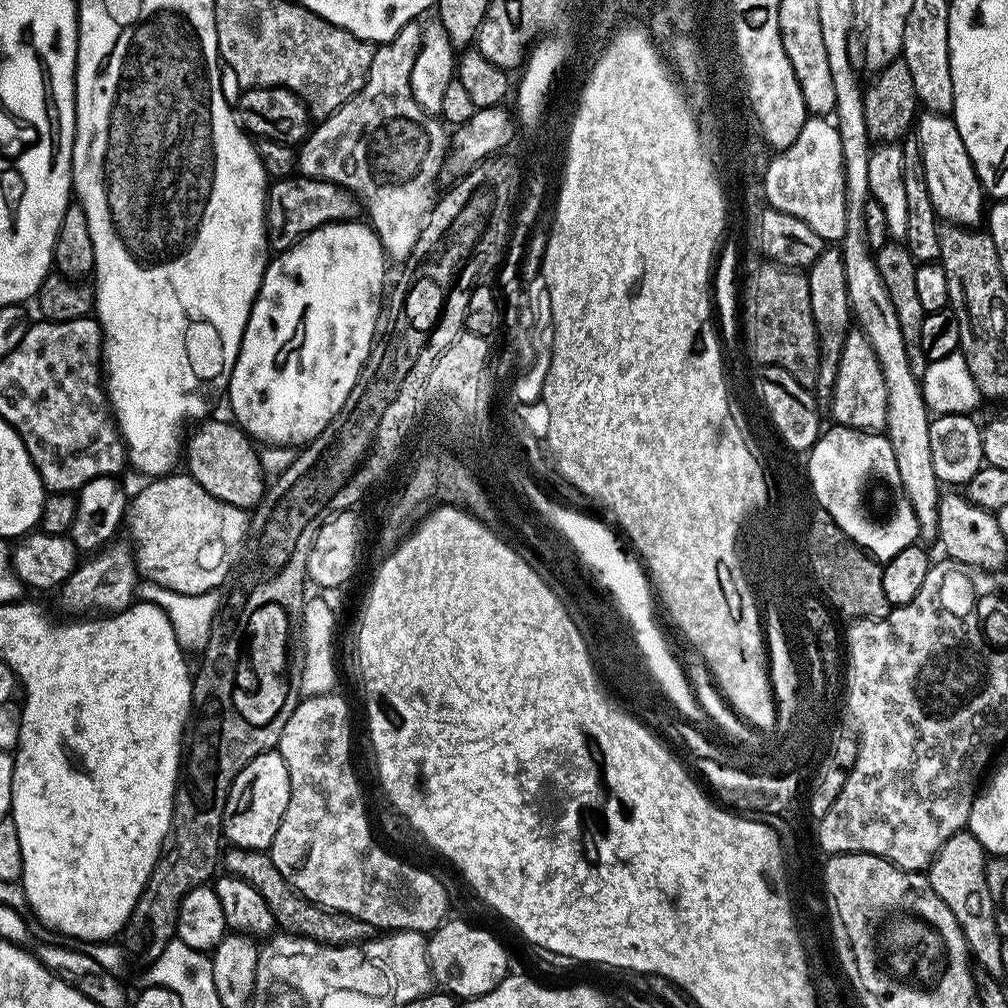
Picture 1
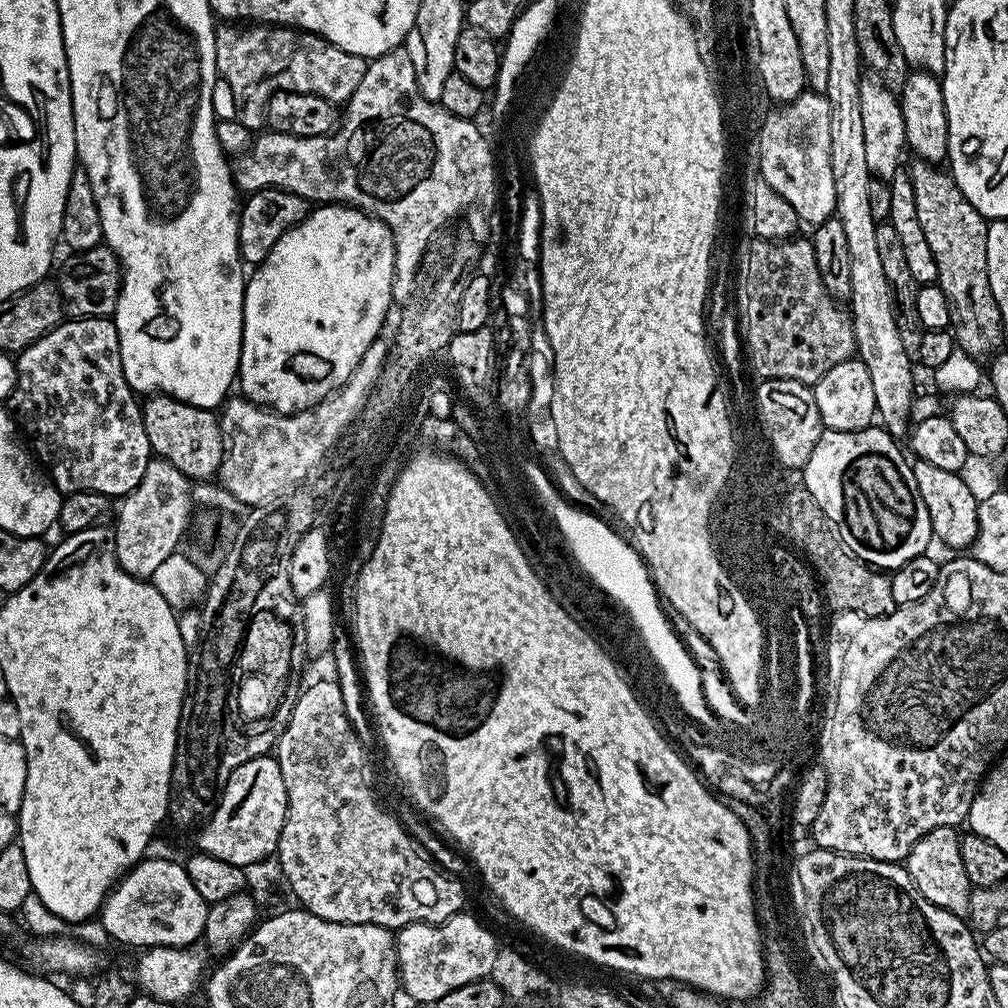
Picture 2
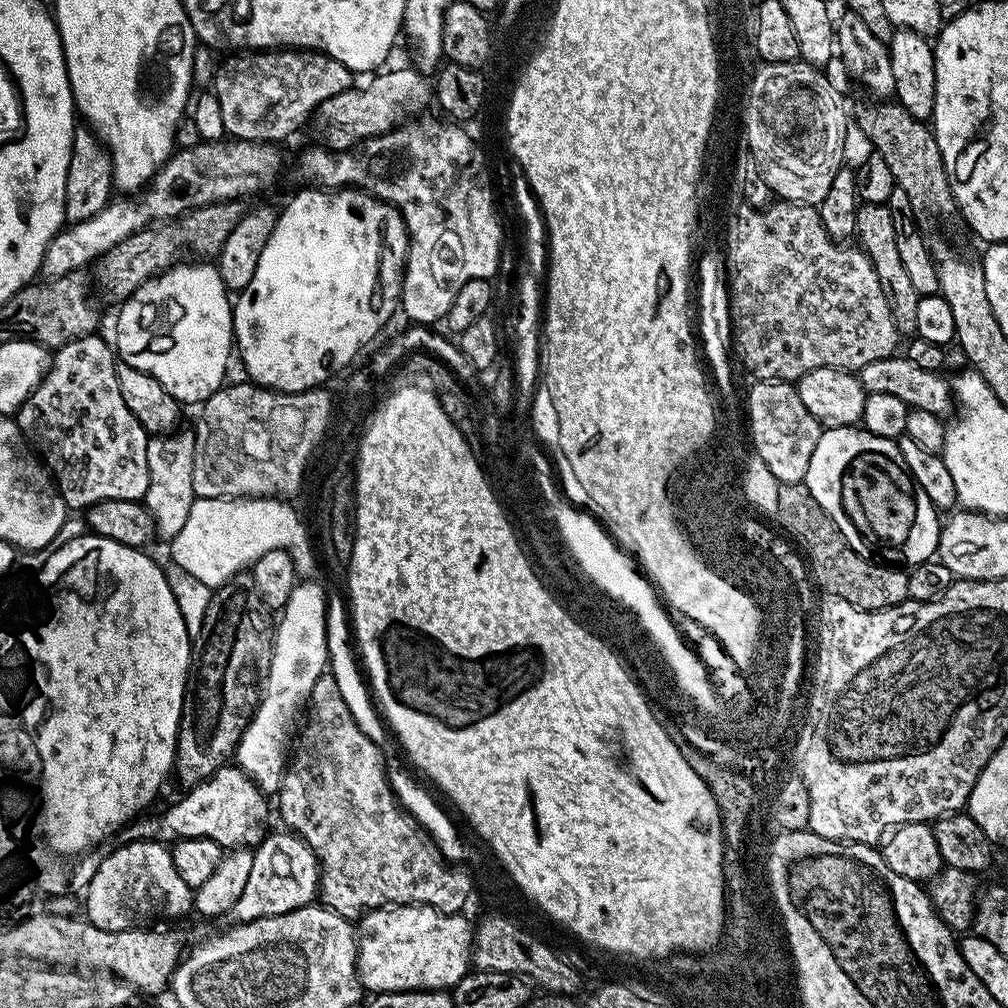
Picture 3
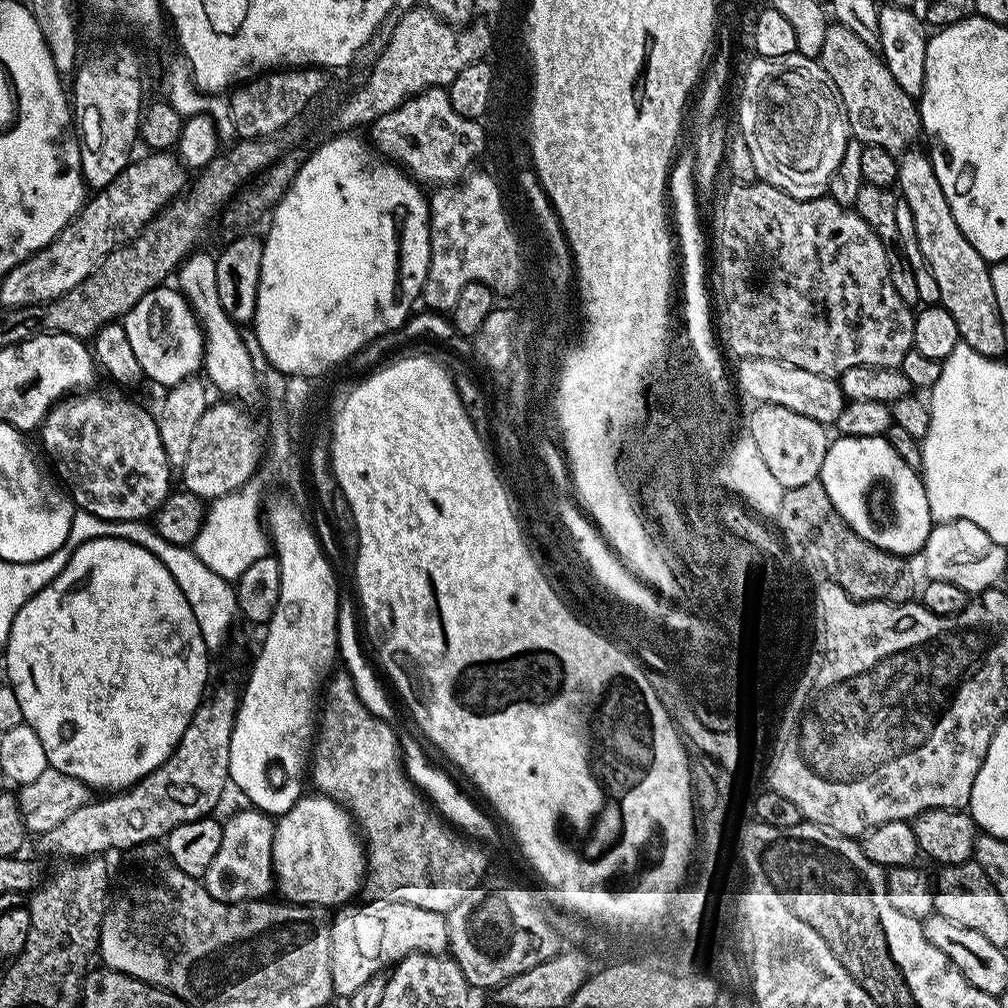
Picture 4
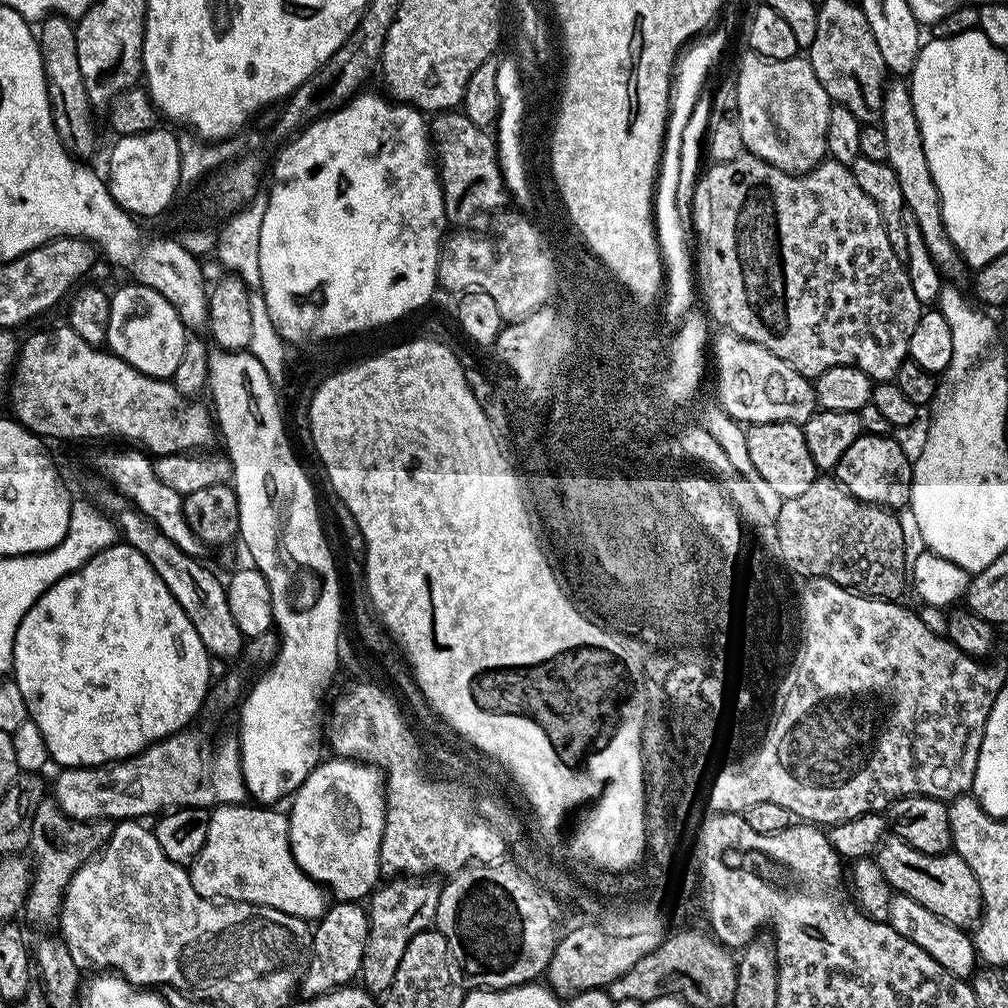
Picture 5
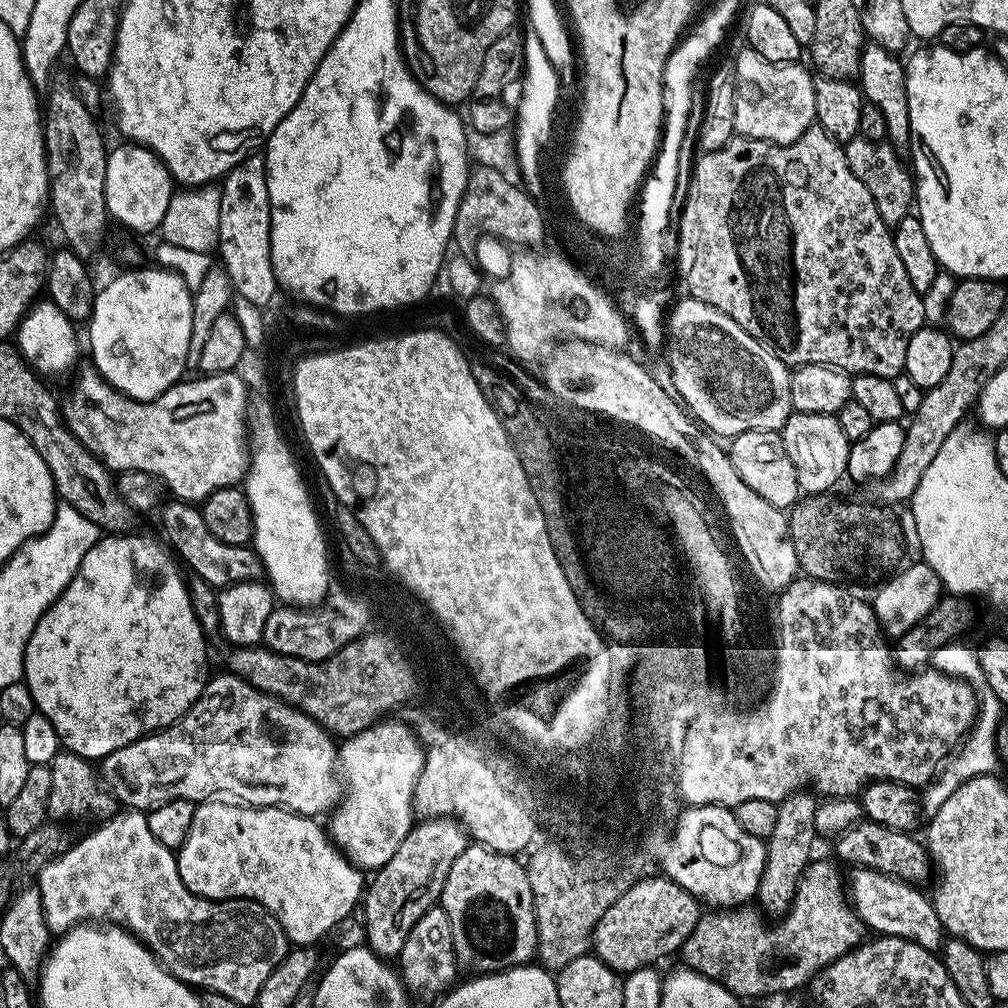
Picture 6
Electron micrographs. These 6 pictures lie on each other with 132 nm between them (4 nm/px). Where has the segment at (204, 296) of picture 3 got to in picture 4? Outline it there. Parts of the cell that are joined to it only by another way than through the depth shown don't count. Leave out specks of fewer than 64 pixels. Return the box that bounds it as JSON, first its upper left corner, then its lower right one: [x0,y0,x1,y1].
[122,287,204,386]

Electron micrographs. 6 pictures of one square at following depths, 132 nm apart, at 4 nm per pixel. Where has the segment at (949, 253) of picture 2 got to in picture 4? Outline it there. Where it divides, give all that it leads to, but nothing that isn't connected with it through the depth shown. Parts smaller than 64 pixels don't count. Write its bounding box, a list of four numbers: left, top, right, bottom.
[818,22,922,154]

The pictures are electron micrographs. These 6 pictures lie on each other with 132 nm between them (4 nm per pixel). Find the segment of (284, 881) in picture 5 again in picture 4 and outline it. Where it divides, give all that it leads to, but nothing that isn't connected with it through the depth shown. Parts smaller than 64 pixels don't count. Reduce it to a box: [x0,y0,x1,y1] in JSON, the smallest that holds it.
[202,810,274,904]

